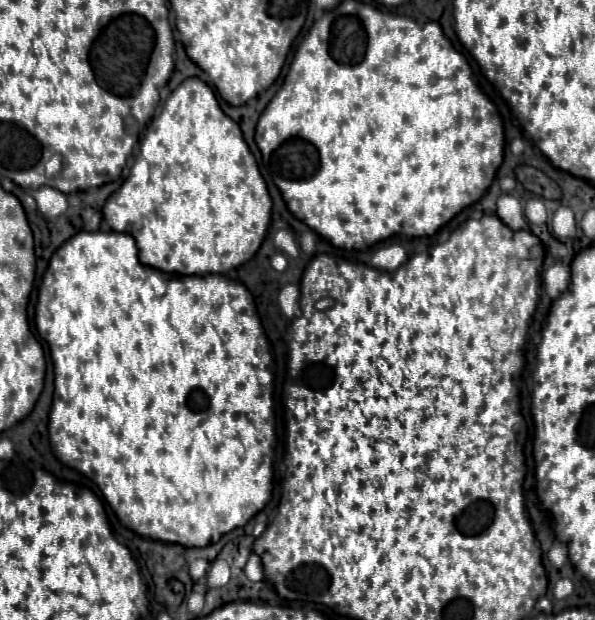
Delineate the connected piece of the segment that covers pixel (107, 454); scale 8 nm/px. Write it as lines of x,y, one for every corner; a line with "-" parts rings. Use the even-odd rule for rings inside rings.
81,231
81,233
73,235
69,241
65,241
53,253
53,257
49,261
49,267
47,267
39,288
37,307
35,307
35,325
37,325
39,335
49,343
53,365
55,365
55,395
53,395
53,407
51,407
51,413
49,413
49,441
51,441
51,449
53,449
53,453
65,465
81,471
85,477
89,477
101,489
105,501
111,505
111,509
115,511
115,515
119,517
119,521
125,527
133,529
135,533
139,533
143,537
159,539
159,541
165,541
165,543
179,543
179,545
185,545
185,547
207,547
211,543
217,543
221,535
233,531
235,527
245,525
253,515
257,515
269,503
271,493
273,493
273,467
229,467
229,443
233,443
233,439
249,439
249,423
261,423
261,407
257,407
257,403
273,403
273,357
269,341
265,337
265,331
263,331
259,315
257,315
257,307
255,307
253,295
247,291
245,285
241,285
237,281
231,281
231,279
227,279
225,275
219,275
219,273
209,273
209,275
203,275
203,277
197,277
197,275
169,275
169,273
153,269
149,265
143,265
139,261
139,251
137,251
135,239
129,233
117,233
117,231
87,233
87,231

